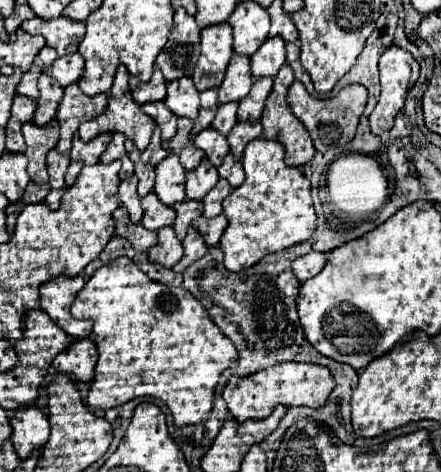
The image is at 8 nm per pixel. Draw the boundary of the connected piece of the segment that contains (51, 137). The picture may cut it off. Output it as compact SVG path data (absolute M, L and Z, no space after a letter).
M50 121L46 127L38 127L36 123L24 123L22 133L26 139L26 157L28 157L28 175L34 183L46 183L46 153L54 149L58 141L58 127L54 121Z

